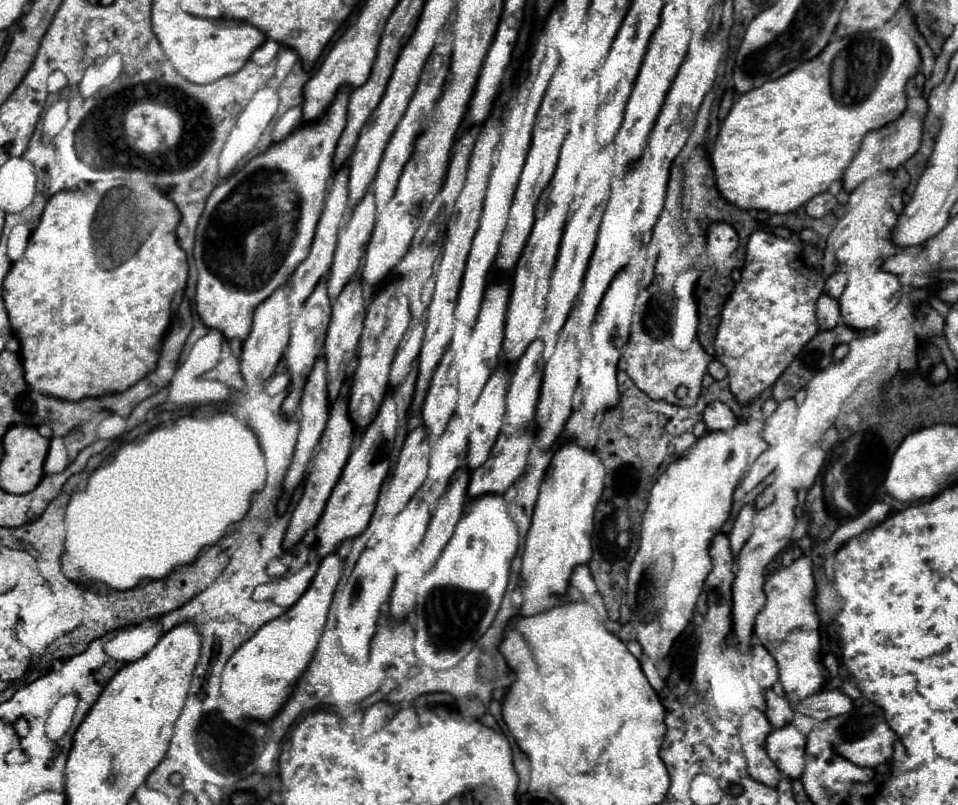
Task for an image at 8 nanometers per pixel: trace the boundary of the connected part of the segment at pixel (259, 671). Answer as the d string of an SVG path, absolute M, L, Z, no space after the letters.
M338 552L324 556L306 594L292 608L288 608L286 614L264 624L230 656L222 672L222 696L244 716L270 720L282 708L294 682L300 678L318 646L334 590L342 578L342 570L344 560Z

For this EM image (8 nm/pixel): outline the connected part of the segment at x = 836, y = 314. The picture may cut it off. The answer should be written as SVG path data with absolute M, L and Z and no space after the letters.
M822 294L818 298L818 326L820 330L832 330L840 324L840 310L838 310L838 302L826 294Z

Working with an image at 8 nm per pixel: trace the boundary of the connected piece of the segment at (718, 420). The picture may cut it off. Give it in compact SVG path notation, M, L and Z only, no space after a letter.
M710 402L704 410L704 424L708 430L728 430L736 426L736 416L732 414L732 410L722 404L722 402Z

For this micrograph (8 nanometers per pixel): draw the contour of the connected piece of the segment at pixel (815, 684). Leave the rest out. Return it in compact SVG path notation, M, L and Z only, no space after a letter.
M808 556L798 558L790 566L778 568L764 582L766 606L758 612L754 634L764 644L764 648L774 656L780 668L780 682L790 700L818 692L824 684L826 668L820 662L820 634L818 634L818 614L814 608L814 578L812 560Z

